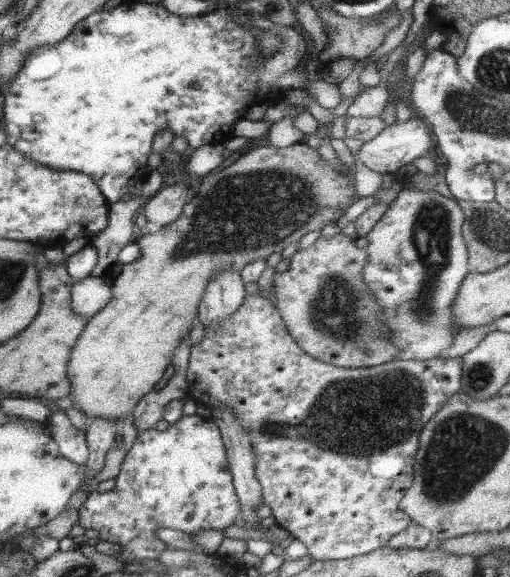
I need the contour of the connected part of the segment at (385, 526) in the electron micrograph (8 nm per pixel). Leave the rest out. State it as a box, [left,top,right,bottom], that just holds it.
[184,294,461,560]

